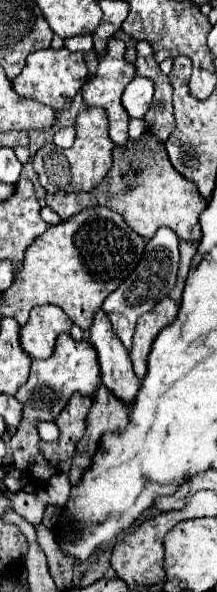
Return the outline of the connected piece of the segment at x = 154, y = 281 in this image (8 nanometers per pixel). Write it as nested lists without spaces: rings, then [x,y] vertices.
[[[159,228],[159,232],[149,240],[147,252],[143,260],[139,262],[139,268],[135,268],[135,272],[121,284],[121,288],[117,288],[111,296],[105,298],[101,310],[109,316],[113,332],[117,334],[117,338],[123,342],[127,350],[131,350],[131,340],[133,340],[137,318],[145,312],[151,312],[153,306],[165,296],[169,296],[171,288],[175,286],[177,266],[179,266],[177,236],[169,228]]]

